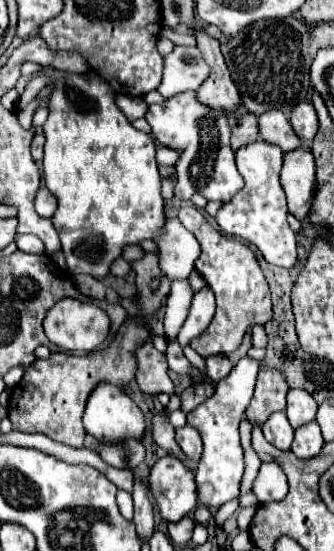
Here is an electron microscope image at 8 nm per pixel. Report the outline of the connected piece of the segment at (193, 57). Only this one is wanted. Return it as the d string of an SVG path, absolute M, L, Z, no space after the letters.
M174 47L174 51L168 57L164 57L164 79L158 91L166 99L184 91L198 91L208 75L210 75L210 67L206 65L202 53L196 47Z

